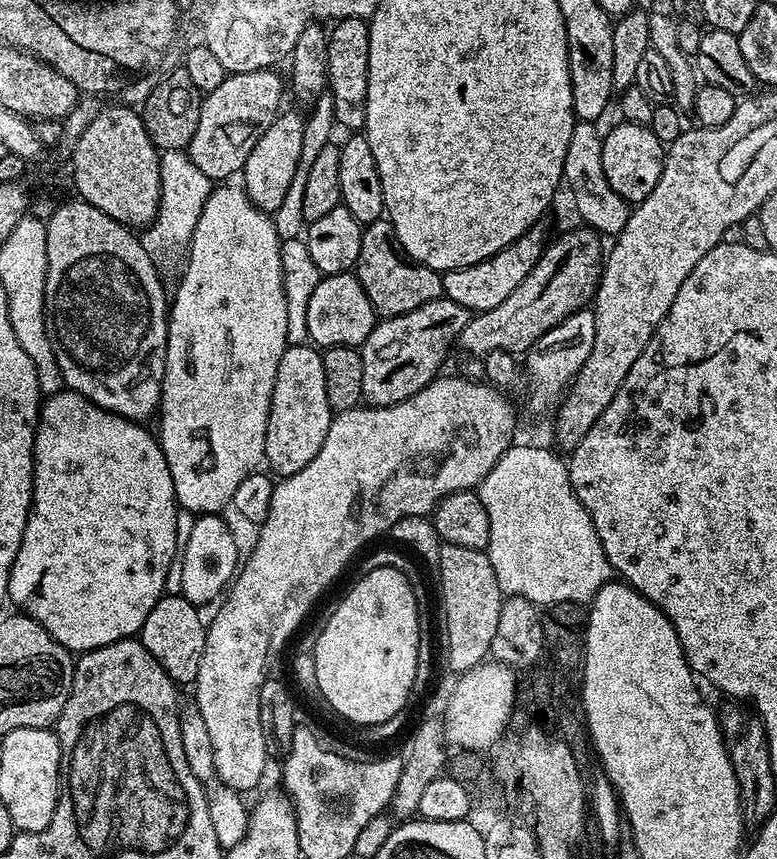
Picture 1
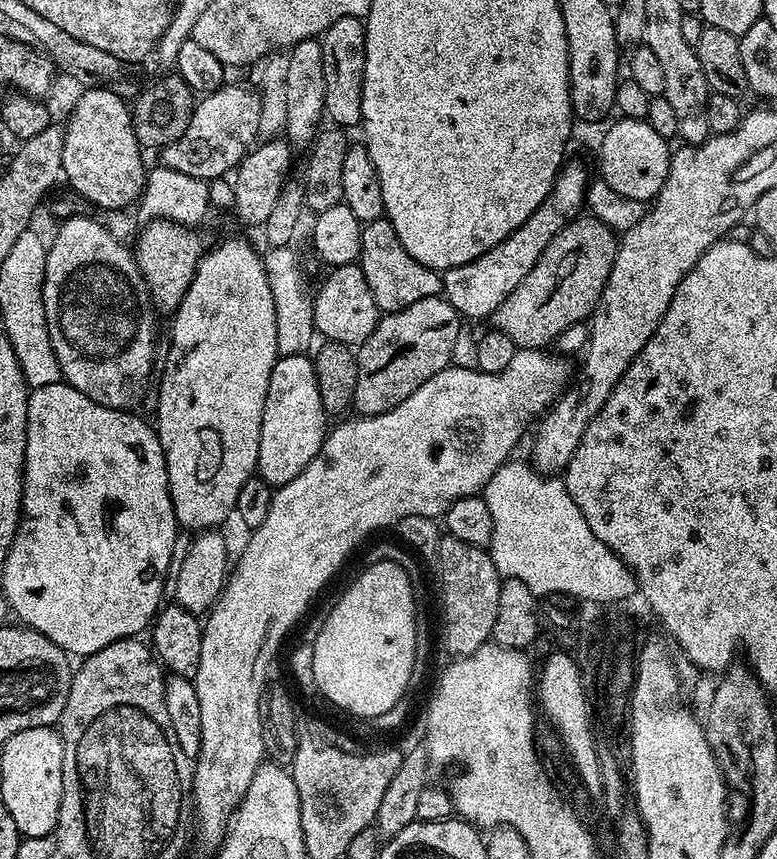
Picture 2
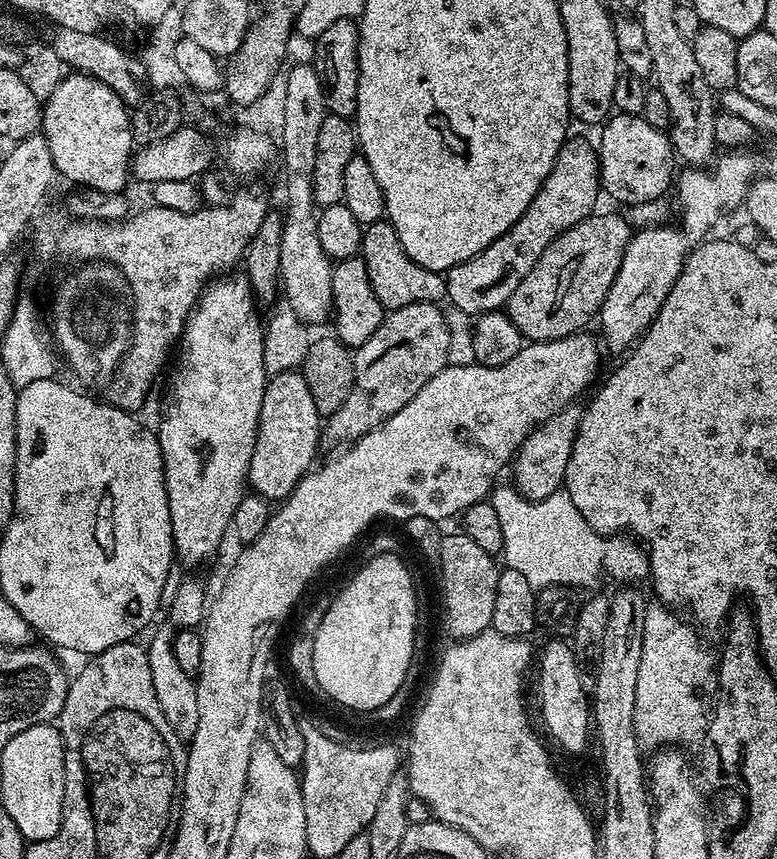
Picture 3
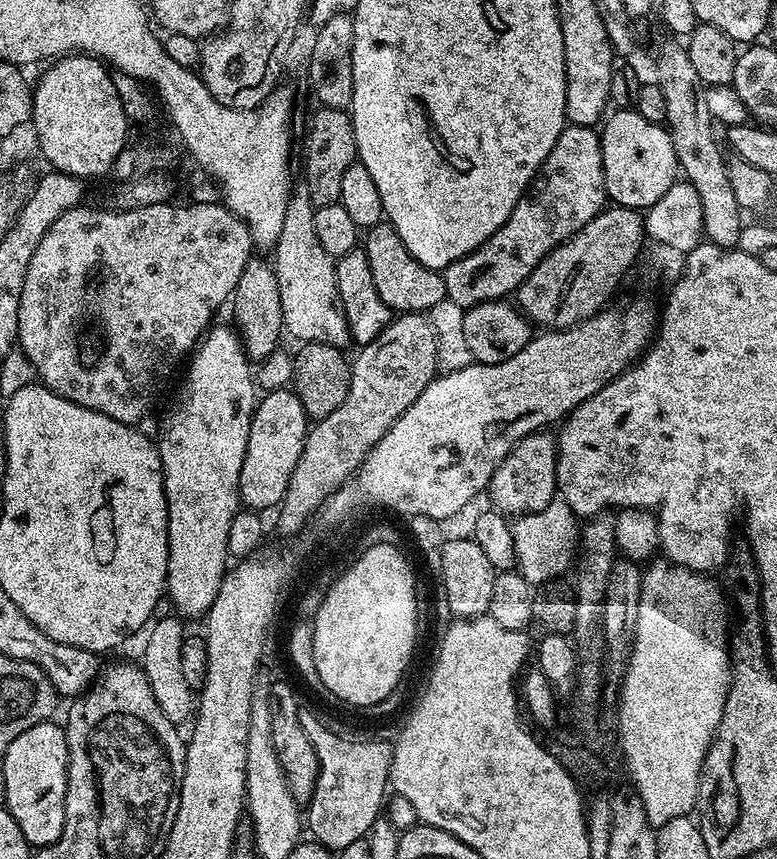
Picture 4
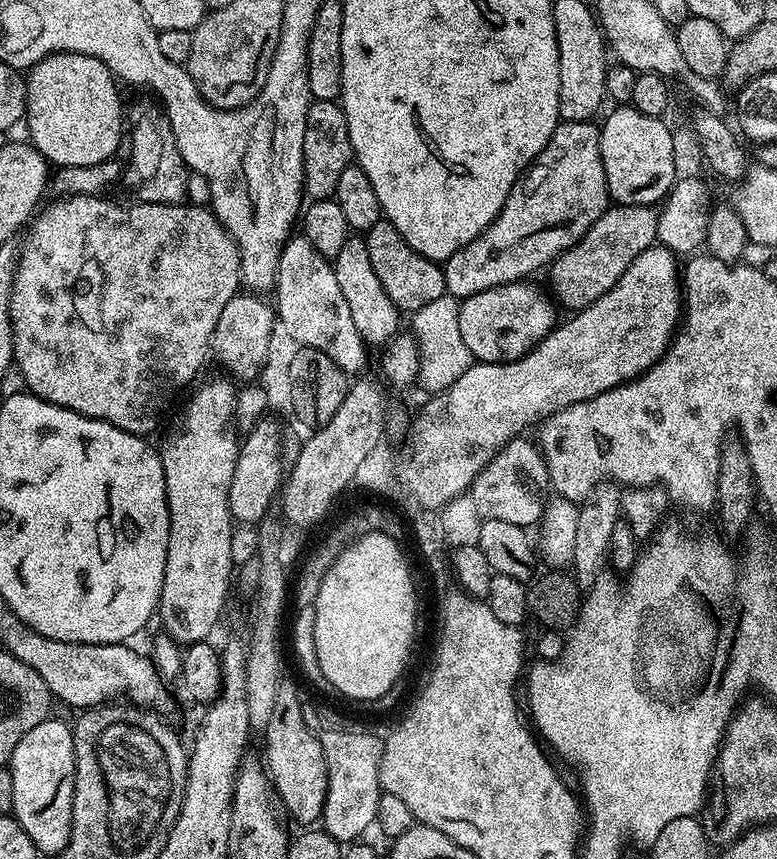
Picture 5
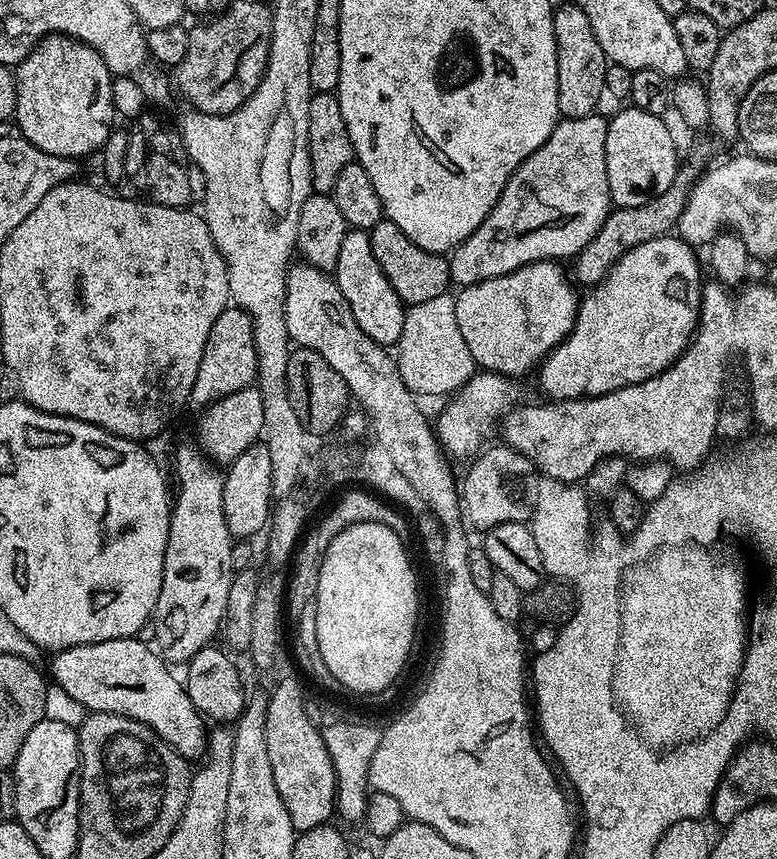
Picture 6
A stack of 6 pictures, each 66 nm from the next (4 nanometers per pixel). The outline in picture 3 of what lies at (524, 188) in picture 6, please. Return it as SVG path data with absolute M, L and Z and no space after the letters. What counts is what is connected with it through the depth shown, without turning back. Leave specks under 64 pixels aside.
M569 138L558 150L558 158L554 158L554 166L544 179L534 202L526 206L526 214L502 234L486 250L482 250L474 258L454 266L446 273L448 285L447 303L453 308L462 310L467 316L477 317L481 312L494 312L507 305L510 294L514 294L518 282L534 270L534 262L570 226L582 222L587 216L597 211L596 199L601 199L600 158L595 143L588 140Z

